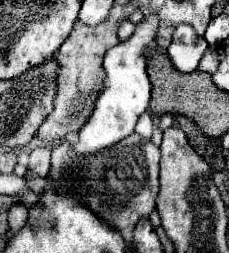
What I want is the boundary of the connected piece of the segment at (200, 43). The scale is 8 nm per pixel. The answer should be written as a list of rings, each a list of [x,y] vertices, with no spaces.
[[[178,25],[172,37],[172,45],[168,47],[168,57],[178,71],[192,73],[196,71],[206,49],[206,39],[196,35],[196,31],[190,25]]]

